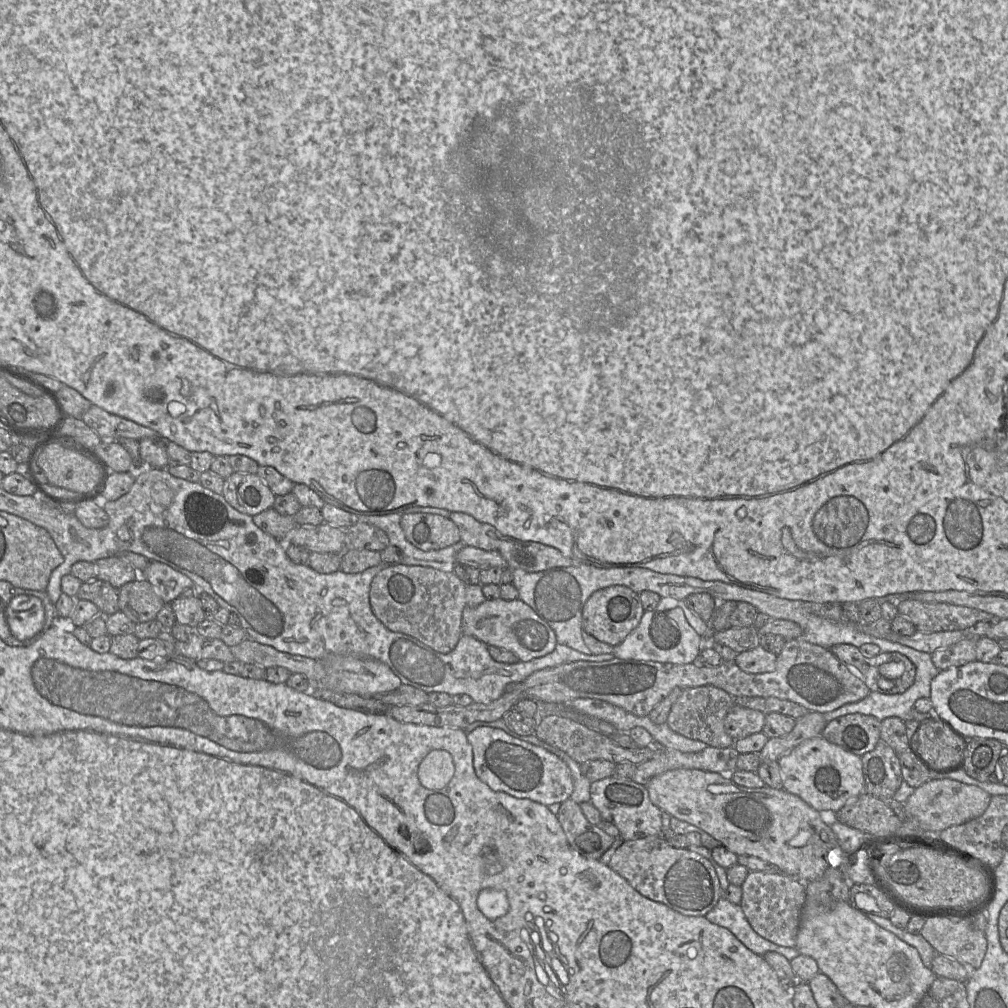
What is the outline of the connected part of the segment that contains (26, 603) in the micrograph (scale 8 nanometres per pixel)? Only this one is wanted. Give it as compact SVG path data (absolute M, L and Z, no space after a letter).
M15 596L6 608L6 619L15 638L29 639L44 625L44 605L39 598L34 596Z

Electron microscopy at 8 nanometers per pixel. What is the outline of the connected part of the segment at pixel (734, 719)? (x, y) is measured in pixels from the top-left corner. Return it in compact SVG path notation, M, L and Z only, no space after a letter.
M735 704L725 717L724 728L736 741L762 732L764 723L765 715L762 712Z

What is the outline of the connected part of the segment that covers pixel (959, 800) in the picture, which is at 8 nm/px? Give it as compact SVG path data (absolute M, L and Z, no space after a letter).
M929 779L915 788L904 803L908 816L912 817L928 832L939 834L941 831L964 824L981 816L989 806L991 795L978 786L969 785L953 779Z

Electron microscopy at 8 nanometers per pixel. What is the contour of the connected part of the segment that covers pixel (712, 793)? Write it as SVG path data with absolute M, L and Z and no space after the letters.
M674 769L653 777L646 788L650 801L661 811L702 829L736 855L758 857L775 865L782 873L802 882L820 878L830 868L843 868L846 854L841 850L827 817L800 797L768 786L747 788L716 772Z

